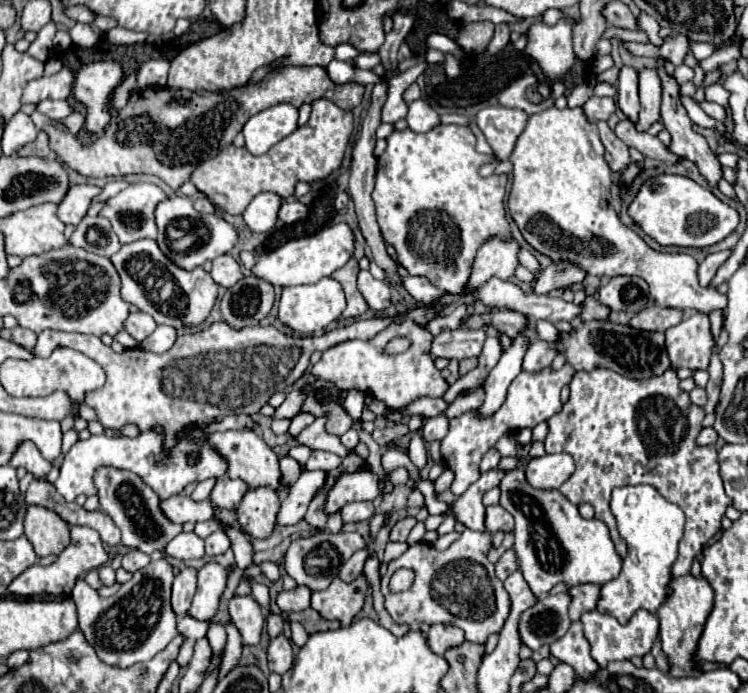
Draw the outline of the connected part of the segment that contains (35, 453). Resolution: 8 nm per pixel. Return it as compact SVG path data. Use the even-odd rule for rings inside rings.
M24 441L18 445L14 455L10 457L12 467L26 467L36 479L44 479L52 465L42 457L38 447L32 441Z

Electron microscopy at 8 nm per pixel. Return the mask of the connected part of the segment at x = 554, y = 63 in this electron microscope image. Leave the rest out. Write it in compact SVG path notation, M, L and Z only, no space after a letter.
M562 19L550 27L538 21L528 29L526 53L538 63L544 74L544 80L538 84L538 91L544 99L550 96L551 84L566 74L575 62L572 41L574 23L574 19Z

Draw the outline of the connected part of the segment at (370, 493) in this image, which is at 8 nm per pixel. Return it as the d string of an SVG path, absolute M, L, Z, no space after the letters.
M360 469L356 473L342 475L326 499L326 513L340 511L346 503L354 501L372 501L378 495L378 477L368 471Z

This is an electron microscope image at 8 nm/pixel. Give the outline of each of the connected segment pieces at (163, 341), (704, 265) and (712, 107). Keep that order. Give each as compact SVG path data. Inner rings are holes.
M158 325L150 337L146 337L140 343L140 349L152 351L152 353L166 353L176 341L176 329L170 325Z
M718 251L718 253L708 255L708 257L700 263L700 267L698 267L698 279L700 279L700 283L702 283L704 287L710 285L710 281L714 279L718 267L730 257L730 253L732 253L732 251Z
M704 101L704 103L700 103L700 107L702 107L710 117L714 117L714 119L718 119L718 121L724 121L724 119L726 119L726 109L724 109L722 105L718 105L718 103L708 103L708 101Z

